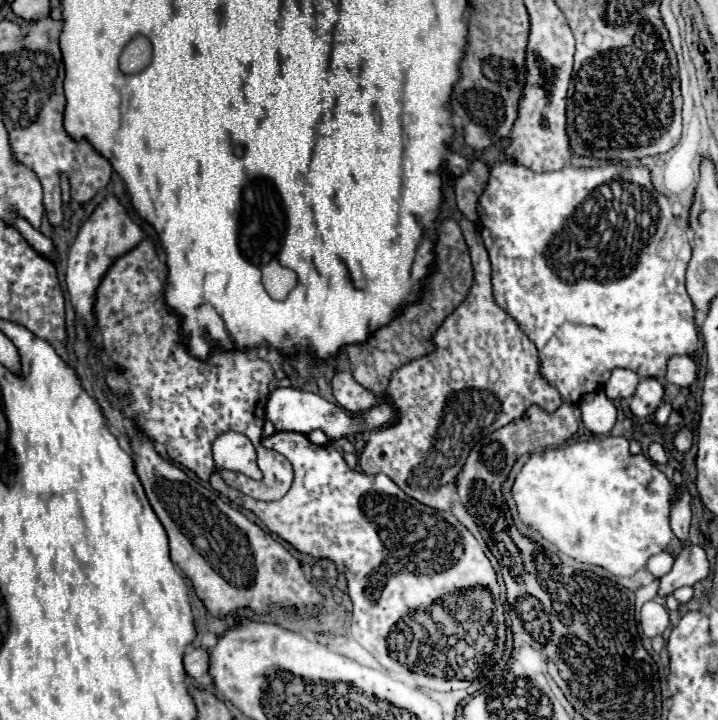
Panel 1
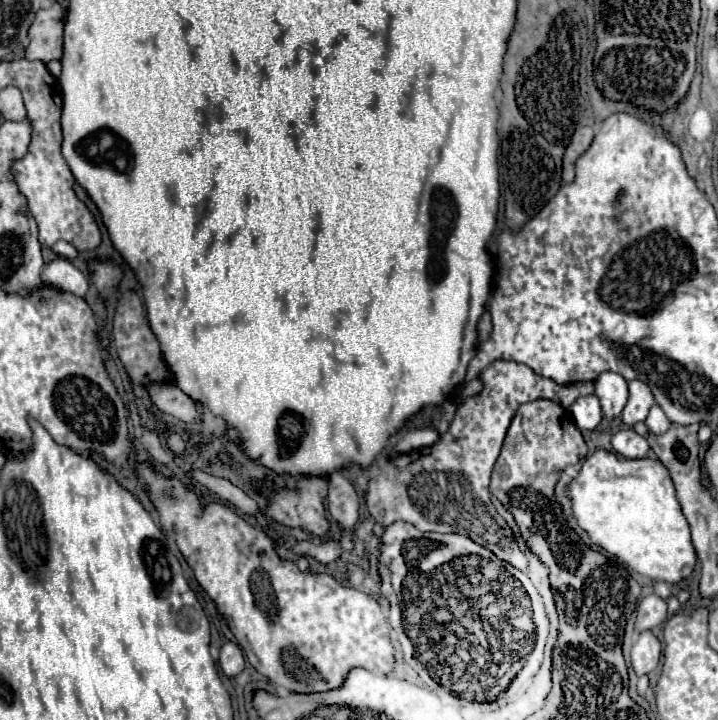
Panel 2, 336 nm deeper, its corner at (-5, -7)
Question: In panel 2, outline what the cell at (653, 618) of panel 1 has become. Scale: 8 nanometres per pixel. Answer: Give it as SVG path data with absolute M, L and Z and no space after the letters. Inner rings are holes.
M643 631L631 651L631 667L637 675L647 675L659 665L661 643L651 631Z

